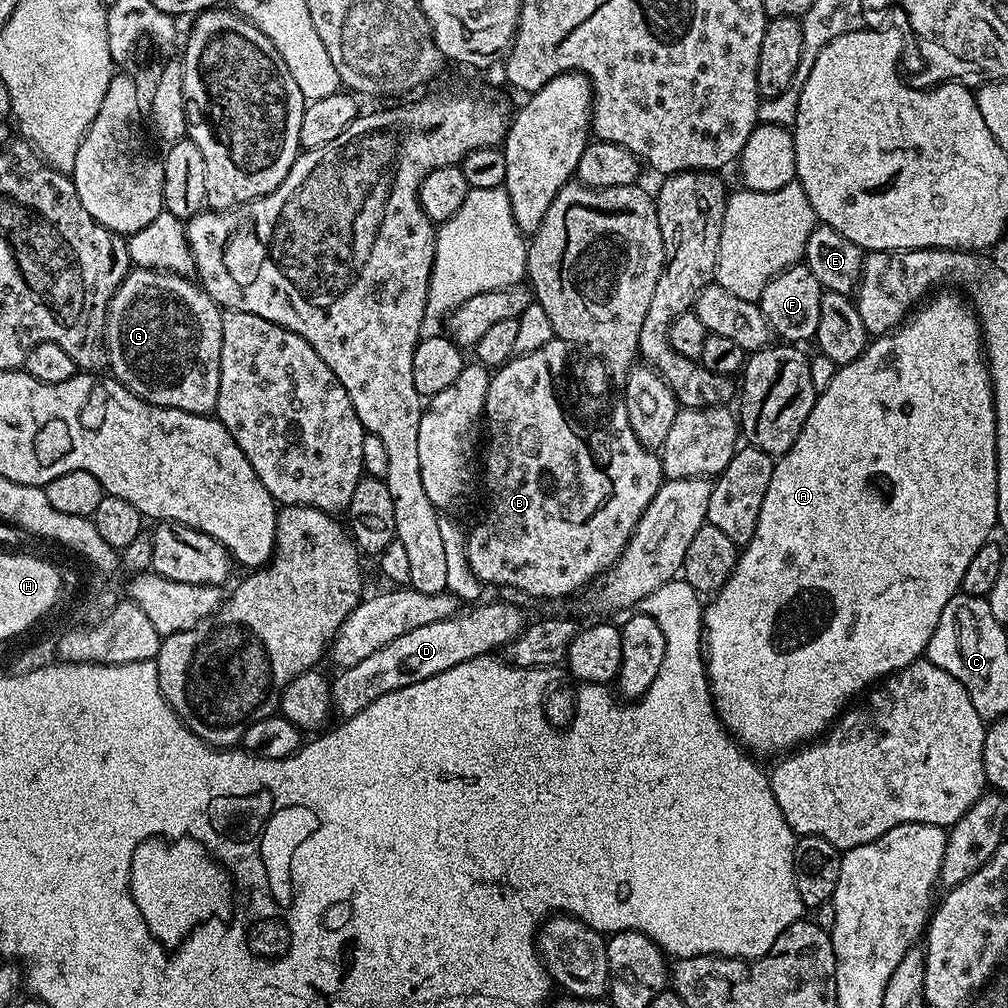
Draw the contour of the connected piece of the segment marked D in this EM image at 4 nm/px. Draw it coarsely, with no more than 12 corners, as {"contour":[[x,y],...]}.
{"contour":[[516,604],[461,607],[418,626],[330,680],[331,711],[511,644]]}

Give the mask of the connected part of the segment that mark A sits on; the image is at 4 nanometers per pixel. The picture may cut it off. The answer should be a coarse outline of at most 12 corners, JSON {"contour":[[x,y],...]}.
{"contour":[[980,321],[837,367],[703,605],[757,757],[921,659],[997,531]]}

